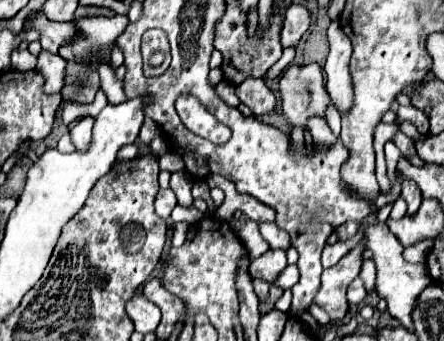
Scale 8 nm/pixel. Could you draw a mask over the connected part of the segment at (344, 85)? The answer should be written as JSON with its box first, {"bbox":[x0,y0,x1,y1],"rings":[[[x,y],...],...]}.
{"bbox":[323,21,353,115],"rings":[[[333,21],[329,25],[327,35],[329,35],[331,51],[327,55],[323,71],[327,77],[327,91],[333,99],[333,105],[343,115],[351,109],[353,103],[353,83],[349,73],[349,59],[353,53],[353,45],[349,37],[343,33],[339,21]]]}

